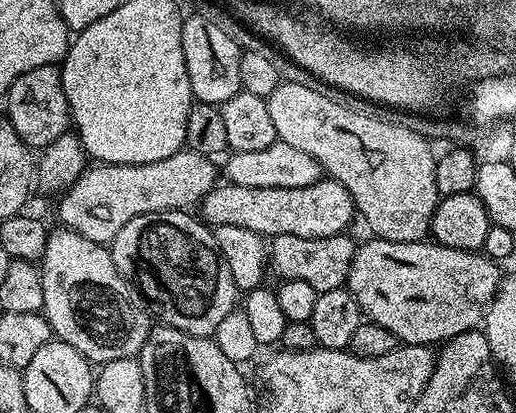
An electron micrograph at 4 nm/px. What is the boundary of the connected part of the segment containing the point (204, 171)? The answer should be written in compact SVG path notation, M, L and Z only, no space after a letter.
M185 147L156 163L108 165L94 163L80 174L76 183L57 198L58 217L65 228L99 243L113 242L114 237L132 219L168 209L189 210L207 197L220 177L220 169L211 158Z

